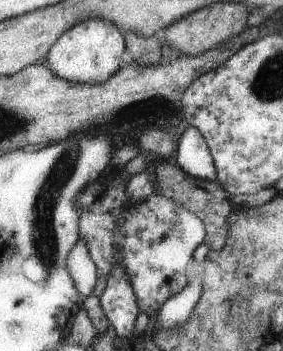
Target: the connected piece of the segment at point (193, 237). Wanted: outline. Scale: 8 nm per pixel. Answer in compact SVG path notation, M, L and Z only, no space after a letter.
M116 173L109 181L104 176L96 178L87 186L84 186L75 197L75 203L79 210L79 237L85 241L90 259L94 262L98 278L107 278L115 264L121 264L128 276L132 291L135 293L136 305L139 312L150 317L155 317L162 304L173 295L176 295L185 285L186 265L192 259L194 249L202 243L206 235L206 226L202 220L189 209L183 208L172 198L160 195L154 191L144 201L133 206L127 205L126 181L120 178L121 173Z

